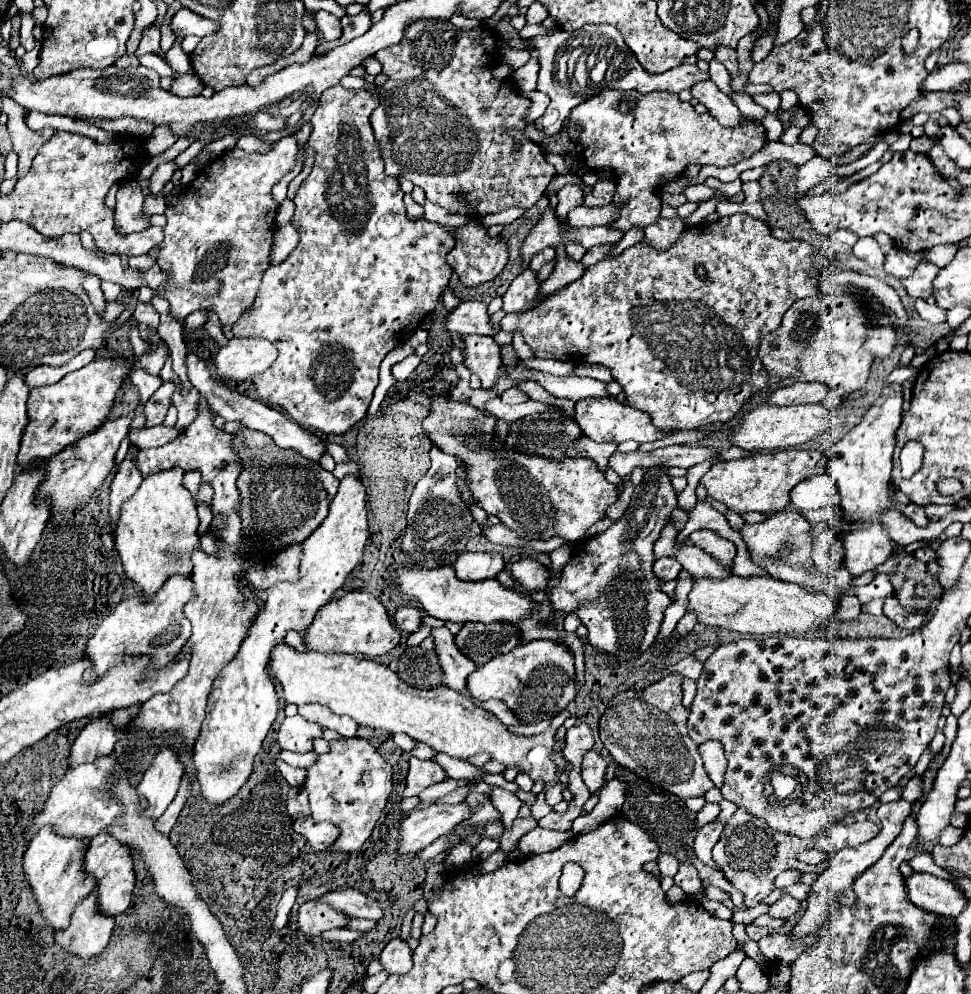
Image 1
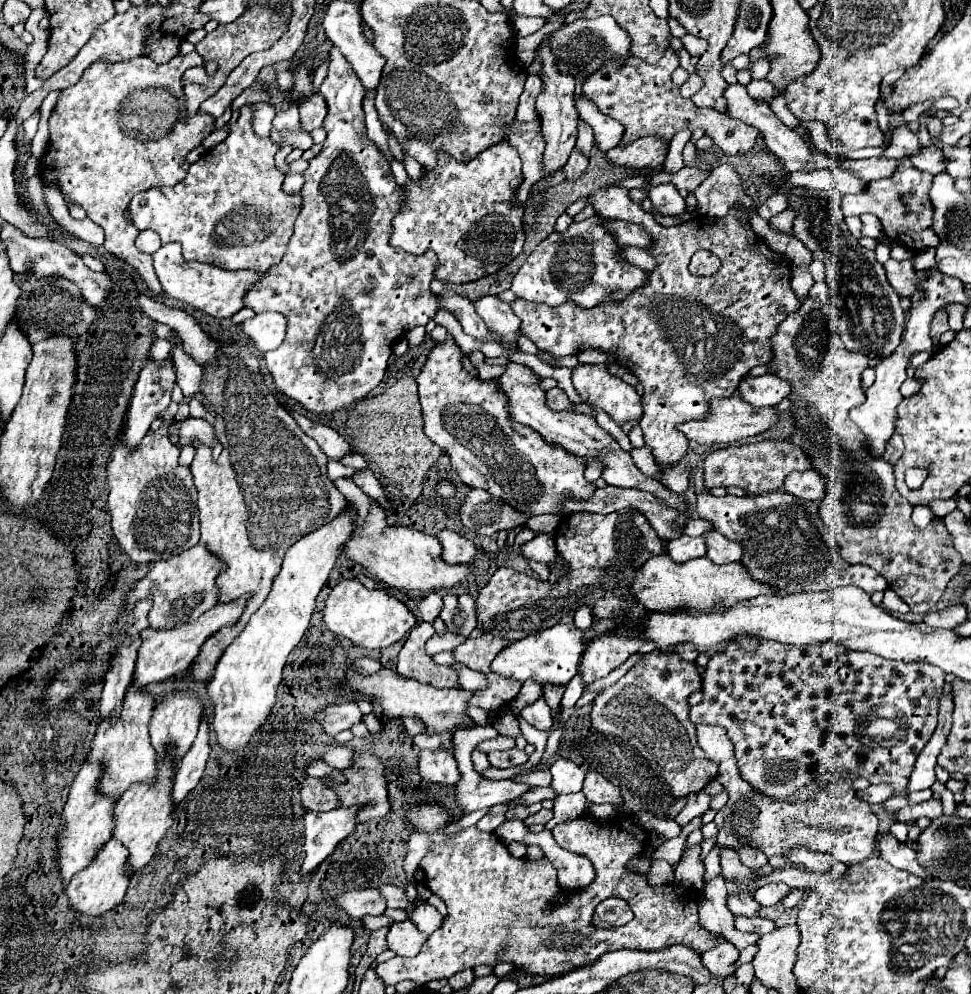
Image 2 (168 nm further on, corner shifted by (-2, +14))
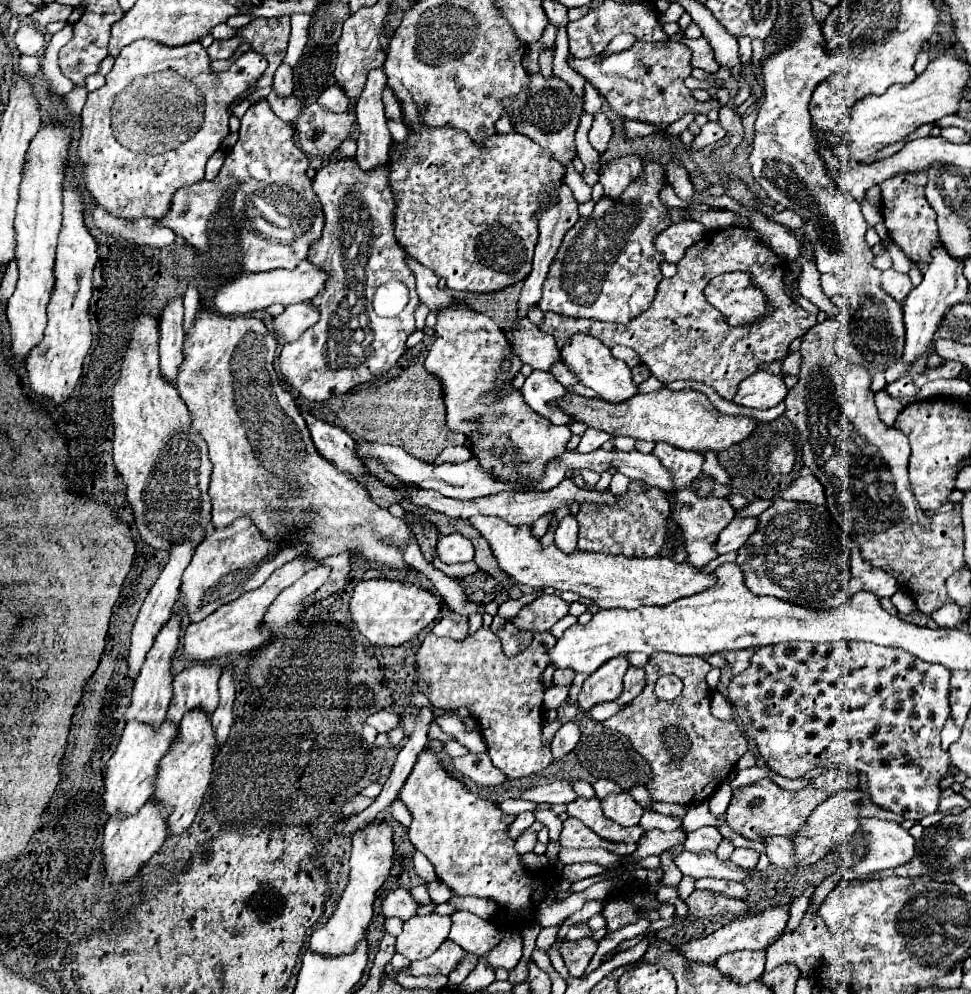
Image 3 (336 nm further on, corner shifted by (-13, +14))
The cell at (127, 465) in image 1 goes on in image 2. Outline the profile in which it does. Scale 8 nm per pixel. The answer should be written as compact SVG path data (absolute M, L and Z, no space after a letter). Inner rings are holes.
M147 358L127 410L123 438L129 446L139 444L155 416L169 406L173 386L175 368L171 360L165 358L161 362L153 362L151 358Z

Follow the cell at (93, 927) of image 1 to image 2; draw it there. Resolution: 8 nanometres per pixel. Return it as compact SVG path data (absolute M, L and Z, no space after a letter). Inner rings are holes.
M111 838L99 852L97 852L97 858L93 858L93 862L77 872L69 886L67 886L67 896L71 900L71 906L81 912L81 914L87 914L87 916L101 916L105 914L107 910L115 908L117 904L121 904L123 896L125 896L125 890L129 886L129 880L131 880L131 874L129 874L129 864L127 864L127 850L121 842L117 842L115 838Z

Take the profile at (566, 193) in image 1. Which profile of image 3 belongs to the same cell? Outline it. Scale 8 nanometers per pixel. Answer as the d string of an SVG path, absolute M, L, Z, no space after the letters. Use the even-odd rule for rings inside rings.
M598 112L594 116L594 124L592 124L592 130L588 134L588 140L592 144L592 148L598 152L598 154L604 154L606 148L608 148L608 140L612 138L612 126L608 122L608 118Z

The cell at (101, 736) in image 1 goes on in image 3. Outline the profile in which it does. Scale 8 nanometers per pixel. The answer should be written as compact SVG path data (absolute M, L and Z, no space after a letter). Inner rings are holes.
M184 542L184 544L176 544L176 548L170 550L170 560L168 564L164 566L162 574L158 576L156 584L150 588L142 608L140 608L140 614L134 622L134 628L132 628L132 636L130 636L130 652L128 652L128 678L134 680L138 674L140 674L140 666L144 662L144 656L146 652L150 650L158 630L170 620L172 616L172 610L174 610L174 604L176 604L176 594L178 594L178 588L180 588L180 578L184 574L184 566L188 566L188 558L192 558L192 550L194 546L190 542Z

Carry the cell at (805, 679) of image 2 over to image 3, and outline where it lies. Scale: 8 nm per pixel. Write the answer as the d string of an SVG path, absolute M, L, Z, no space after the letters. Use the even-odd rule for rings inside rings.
M784 642L780 646L756 648L752 658L750 658L750 666L744 672L740 672L738 676L732 676L726 690L728 690L728 702L734 706L734 710L738 714L740 730L746 734L748 742L756 748L758 758L772 772L776 772L784 778L796 780L818 766L828 766L830 762L836 766L856 768L856 770L868 774L868 790L870 790L870 798L876 806L880 806L884 810L892 810L896 814L902 814L906 820L920 820L926 814L934 814L938 810L938 802L940 802L938 782L946 776L948 766L950 766L948 752L942 750L942 746L940 746L940 730L950 716L950 710L948 710L950 676L952 676L952 672L940 664L926 664L926 662L920 662L918 658L912 658L912 654L904 654L904 650L892 650L892 648L876 646L872 642L836 642L836 644Z

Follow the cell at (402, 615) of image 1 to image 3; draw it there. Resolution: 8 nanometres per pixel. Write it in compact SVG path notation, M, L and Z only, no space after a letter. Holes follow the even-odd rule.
M448 610L442 616L442 620L438 620L434 624L432 632L436 636L448 636L448 638L454 638L454 640L464 640L468 636L468 618Z

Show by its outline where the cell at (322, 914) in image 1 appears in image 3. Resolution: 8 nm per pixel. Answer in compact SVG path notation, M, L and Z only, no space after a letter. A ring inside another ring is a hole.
M396 888L382 898L384 916L398 916L400 920L408 920L408 918L416 916L416 910L418 910L416 900L404 888Z

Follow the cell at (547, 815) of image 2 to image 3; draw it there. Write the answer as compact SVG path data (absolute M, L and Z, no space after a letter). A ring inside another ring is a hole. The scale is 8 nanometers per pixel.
M534 822L534 824L516 840L516 850L518 850L520 854L526 854L526 852L534 850L534 846L538 844L536 834L538 834L538 830L542 830L542 828L544 828L542 822Z

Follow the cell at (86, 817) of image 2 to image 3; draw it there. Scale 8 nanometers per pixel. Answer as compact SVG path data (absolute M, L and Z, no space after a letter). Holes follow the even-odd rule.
M130 722L124 728L122 738L118 740L114 754L106 762L106 776L104 776L104 814L108 818L112 816L132 816L136 814L150 798L152 794L152 780L156 774L158 760L162 754L166 754L172 738L176 736L176 726L168 726L168 722L162 724L160 732L152 730L152 726L144 726L142 722Z

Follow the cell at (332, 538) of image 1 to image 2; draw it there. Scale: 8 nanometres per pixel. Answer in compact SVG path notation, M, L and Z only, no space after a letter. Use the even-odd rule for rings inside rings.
M351 506L333 522L313 534L307 534L287 550L283 568L275 578L267 600L249 618L243 632L225 648L223 656L219 658L215 674L207 684L207 692L215 702L211 728L215 730L221 748L229 752L241 750L265 724L271 706L275 704L275 694L287 656L301 642L309 626L315 610L315 598L327 582L327 576L341 554L341 546L353 532L353 516L357 516L357 512Z

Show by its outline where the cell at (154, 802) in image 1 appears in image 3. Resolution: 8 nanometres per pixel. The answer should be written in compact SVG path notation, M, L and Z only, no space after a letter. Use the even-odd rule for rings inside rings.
M194 664L184 668L174 678L174 698L168 706L166 720L172 724L180 724L182 716L196 708L212 716L212 712L218 706L220 674L222 674L220 666Z

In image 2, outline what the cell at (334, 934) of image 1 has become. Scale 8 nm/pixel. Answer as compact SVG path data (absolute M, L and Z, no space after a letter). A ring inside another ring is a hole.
M365 916L363 918L363 926L367 930L377 930L377 928L391 926L391 924L393 924L393 918L389 918L389 916Z

